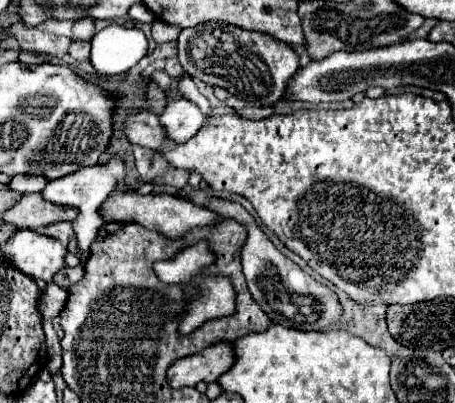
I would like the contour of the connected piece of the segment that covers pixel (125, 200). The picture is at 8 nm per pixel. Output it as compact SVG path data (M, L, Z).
M134 190L116 194L114 198L108 198L104 202L104 212L102 216L106 220L114 220L114 222L136 222L148 230L154 230L166 238L178 240L182 238L188 230L192 228L204 228L204 226L212 226L216 222L220 222L220 216L204 206L194 204L192 200L184 198L184 196L174 196L174 194L146 194L146 196L138 196L134 194Z

